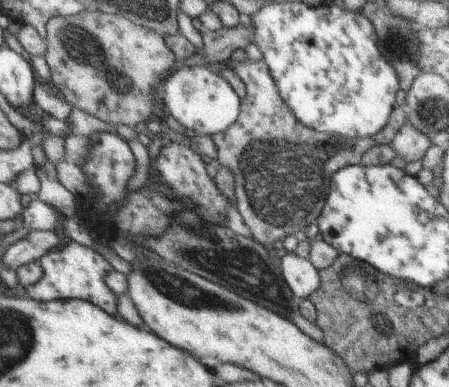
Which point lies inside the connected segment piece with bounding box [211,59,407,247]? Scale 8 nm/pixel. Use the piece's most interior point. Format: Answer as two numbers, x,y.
282,170

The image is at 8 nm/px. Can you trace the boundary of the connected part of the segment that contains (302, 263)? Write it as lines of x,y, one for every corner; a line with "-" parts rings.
287,253
279,262
282,277
292,294
300,300
309,298
321,284
319,271
309,259
300,258
295,253

